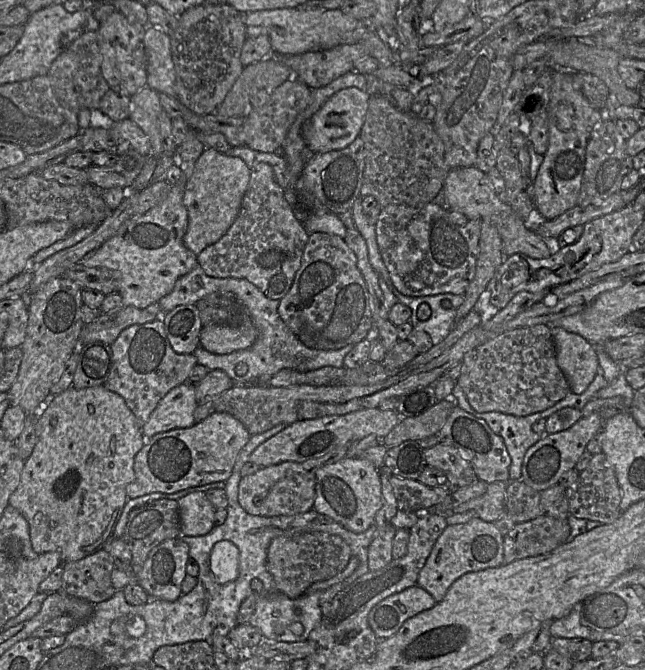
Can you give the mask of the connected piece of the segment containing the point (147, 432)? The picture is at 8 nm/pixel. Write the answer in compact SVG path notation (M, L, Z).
M186 382L174 387L158 403L142 427L145 439L173 429L192 427L195 424L194 411L198 404L194 384Z

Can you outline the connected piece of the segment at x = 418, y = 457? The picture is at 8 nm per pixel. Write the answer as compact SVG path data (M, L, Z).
M405 441L388 448L384 458L384 468L392 476L404 479L418 480L426 466L419 441Z

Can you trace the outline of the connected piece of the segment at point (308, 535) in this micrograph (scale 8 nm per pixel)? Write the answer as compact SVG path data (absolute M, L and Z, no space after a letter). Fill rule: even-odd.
M304 532L274 538L267 551L267 569L276 588L290 599L297 599L315 582L330 579L347 566L351 554L349 545L338 535L325 532Z

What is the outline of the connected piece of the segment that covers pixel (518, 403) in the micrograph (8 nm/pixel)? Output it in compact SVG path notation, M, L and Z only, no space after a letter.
M545 324L505 331L470 350L461 361L461 374L456 382L476 412L496 411L515 416L527 416L544 411L571 391L565 375L557 364L556 347L550 327Z

